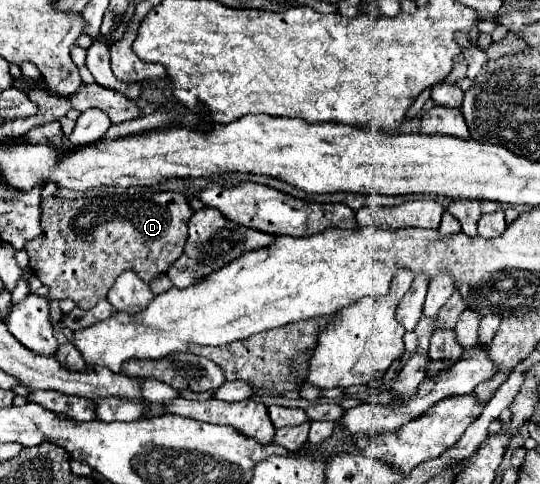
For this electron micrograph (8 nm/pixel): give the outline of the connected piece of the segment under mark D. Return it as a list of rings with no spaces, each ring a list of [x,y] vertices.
[[[151,192],[151,194],[147,194],[145,198],[139,198],[139,196],[115,196],[115,198],[105,198],[105,200],[103,200],[103,198],[93,198],[93,200],[89,200],[89,198],[85,198],[85,200],[63,200],[63,198],[49,196],[49,198],[45,198],[45,200],[41,202],[41,228],[43,228],[43,234],[37,236],[35,240],[27,242],[27,246],[25,246],[25,250],[27,250],[27,254],[29,254],[29,268],[31,268],[33,274],[49,288],[49,294],[45,296],[49,302],[59,300],[59,298],[71,298],[81,310],[89,310],[89,308],[93,308],[99,300],[107,298],[107,292],[109,292],[109,288],[113,286],[115,278],[117,278],[121,272],[125,272],[125,270],[133,270],[133,272],[135,272],[141,280],[145,280],[147,284],[149,284],[151,280],[155,280],[157,276],[165,274],[165,272],[169,270],[169,266],[183,254],[183,246],[185,246],[185,240],[187,240],[187,222],[189,222],[191,216],[193,216],[193,210],[191,210],[191,206],[189,206],[189,200],[187,200],[187,196],[183,196],[183,194],[179,194],[179,192]]]

